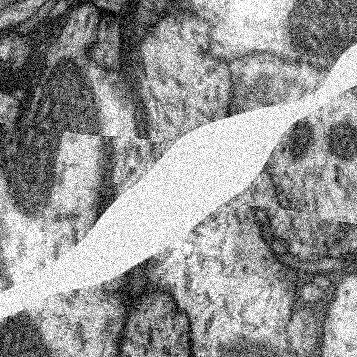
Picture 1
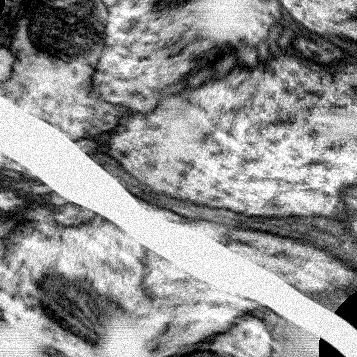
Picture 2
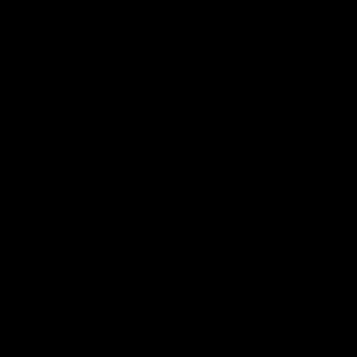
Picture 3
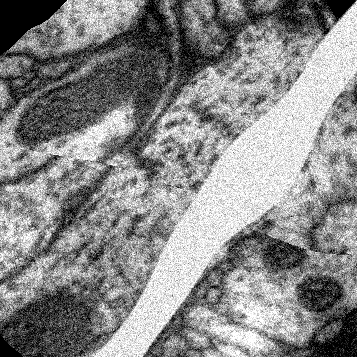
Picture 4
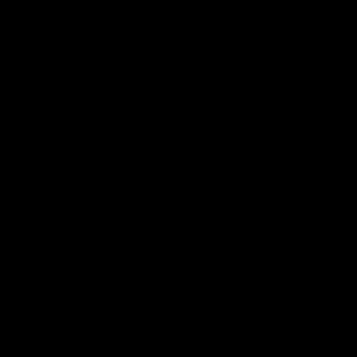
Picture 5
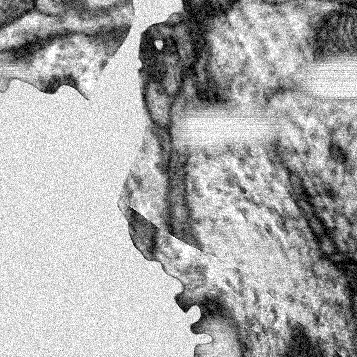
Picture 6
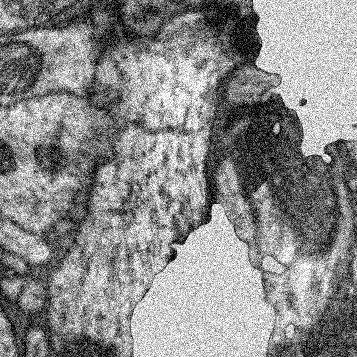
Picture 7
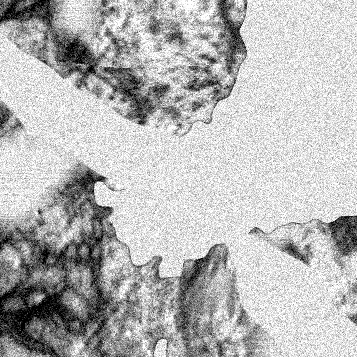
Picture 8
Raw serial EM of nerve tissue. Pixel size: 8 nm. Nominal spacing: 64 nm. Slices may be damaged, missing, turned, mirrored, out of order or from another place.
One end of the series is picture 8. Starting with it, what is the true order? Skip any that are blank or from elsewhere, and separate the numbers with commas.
8, 4, 7, 1, 6, 2

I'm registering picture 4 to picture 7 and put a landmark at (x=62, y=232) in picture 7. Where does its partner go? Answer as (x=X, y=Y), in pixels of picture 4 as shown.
(x=207, y=294)

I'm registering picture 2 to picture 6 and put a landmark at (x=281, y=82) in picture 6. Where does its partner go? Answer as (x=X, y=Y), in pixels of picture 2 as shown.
(x=82, y=84)

